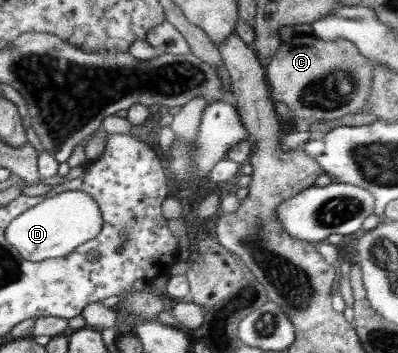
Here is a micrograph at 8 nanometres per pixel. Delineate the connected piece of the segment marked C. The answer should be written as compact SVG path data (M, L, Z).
M312 32L296 34L286 42L279 42L278 50L264 67L271 101L282 101L290 109L291 116L312 122L362 113L374 78L374 65L354 43L340 37L322 40Z

